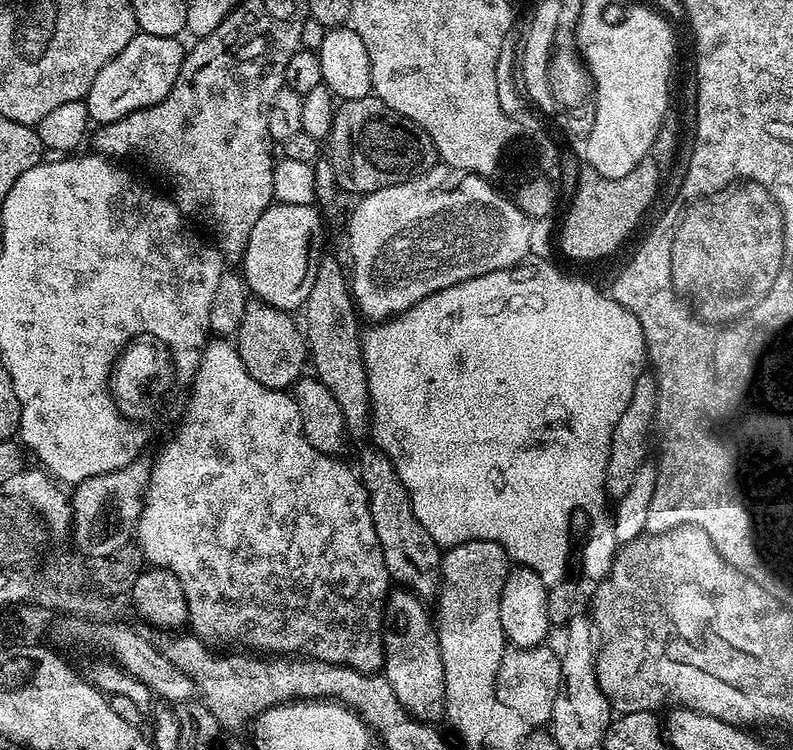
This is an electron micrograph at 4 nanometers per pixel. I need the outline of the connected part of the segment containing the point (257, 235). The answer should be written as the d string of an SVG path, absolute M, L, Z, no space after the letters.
M273 202L254 222L250 242L246 242L244 259L244 284L252 288L260 284L255 297L283 312L295 313L303 309L310 294L310 286L320 265L320 243L324 240L324 220L315 203L281 204Z

